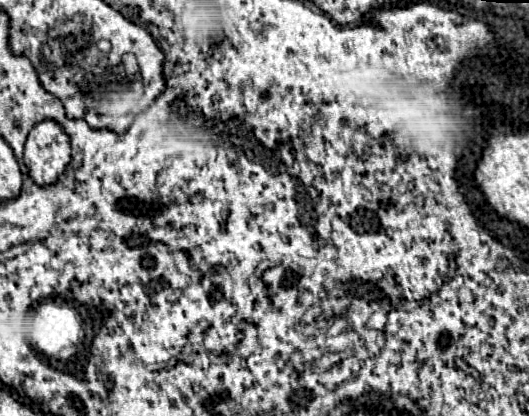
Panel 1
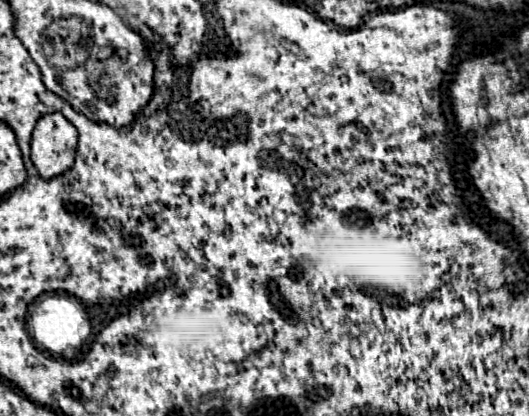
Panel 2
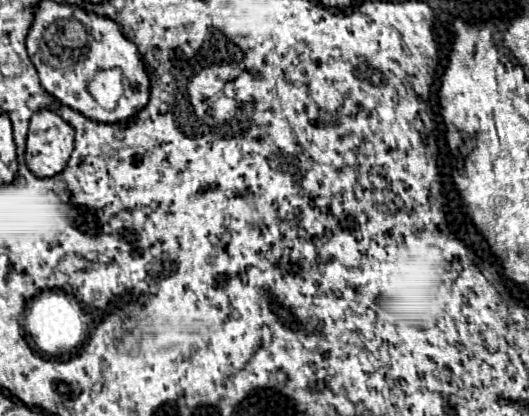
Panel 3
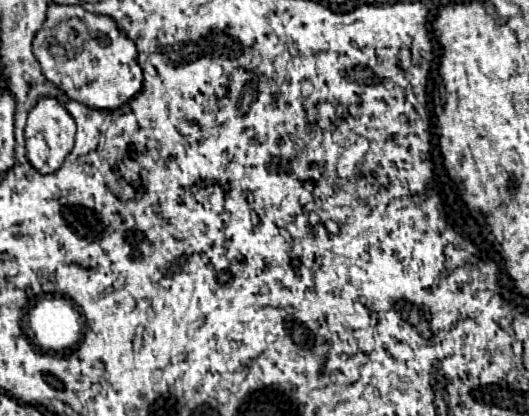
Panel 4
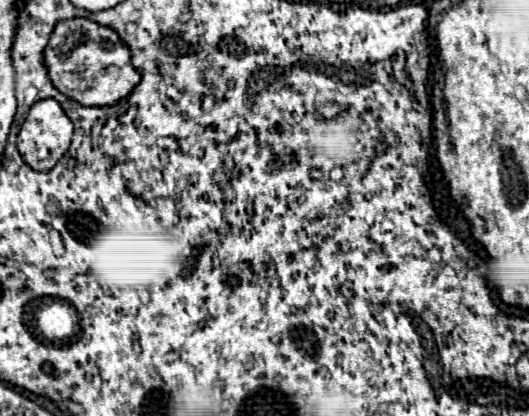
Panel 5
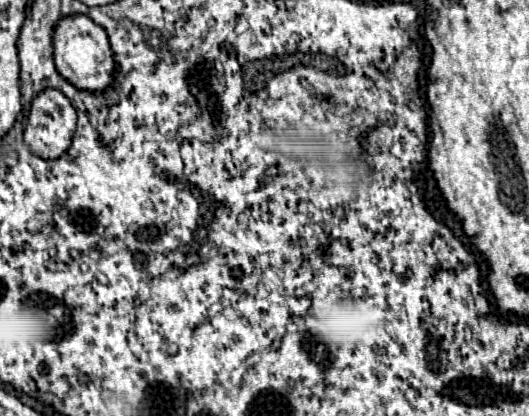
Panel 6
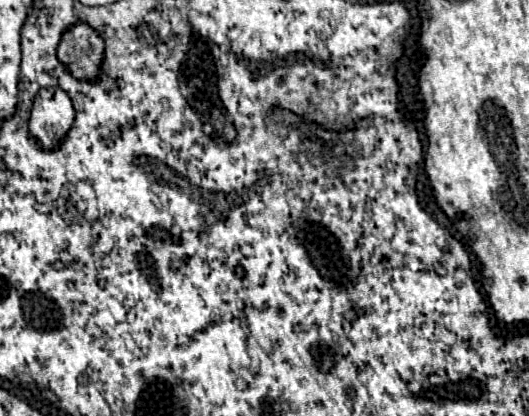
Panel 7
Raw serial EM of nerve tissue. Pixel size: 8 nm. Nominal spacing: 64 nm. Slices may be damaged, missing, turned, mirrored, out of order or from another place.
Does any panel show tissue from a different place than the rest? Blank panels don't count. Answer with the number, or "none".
none

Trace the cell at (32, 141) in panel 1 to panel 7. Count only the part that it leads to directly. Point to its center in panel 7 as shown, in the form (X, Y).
(52, 116)

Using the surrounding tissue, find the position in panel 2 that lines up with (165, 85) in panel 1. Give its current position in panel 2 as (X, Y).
(165, 86)

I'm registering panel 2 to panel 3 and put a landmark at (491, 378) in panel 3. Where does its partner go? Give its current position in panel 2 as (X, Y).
(477, 382)

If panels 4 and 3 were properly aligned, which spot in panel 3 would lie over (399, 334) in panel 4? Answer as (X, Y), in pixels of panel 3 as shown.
(400, 335)

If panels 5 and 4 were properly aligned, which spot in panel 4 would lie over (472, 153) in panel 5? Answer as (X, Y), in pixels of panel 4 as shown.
(470, 152)

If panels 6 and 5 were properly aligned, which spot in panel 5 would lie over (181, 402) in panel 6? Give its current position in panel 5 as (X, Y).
(177, 404)

